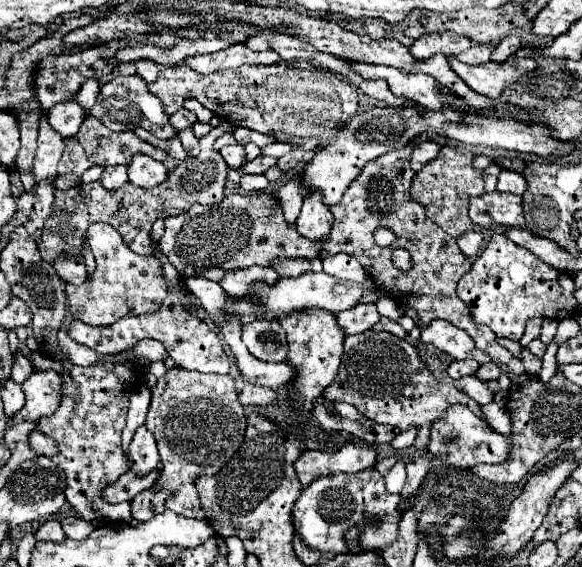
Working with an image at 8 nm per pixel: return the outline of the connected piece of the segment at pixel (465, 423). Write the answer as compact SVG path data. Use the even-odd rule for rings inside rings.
M455 403L445 411L445 415L441 419L437 419L433 423L429 451L435 453L443 461L443 465L449 465L451 469L471 469L477 463L505 461L505 457L509 455L509 437L487 429L487 425L483 425L483 421L467 405ZM449 433L457 433L457 439L445 441L445 437Z

